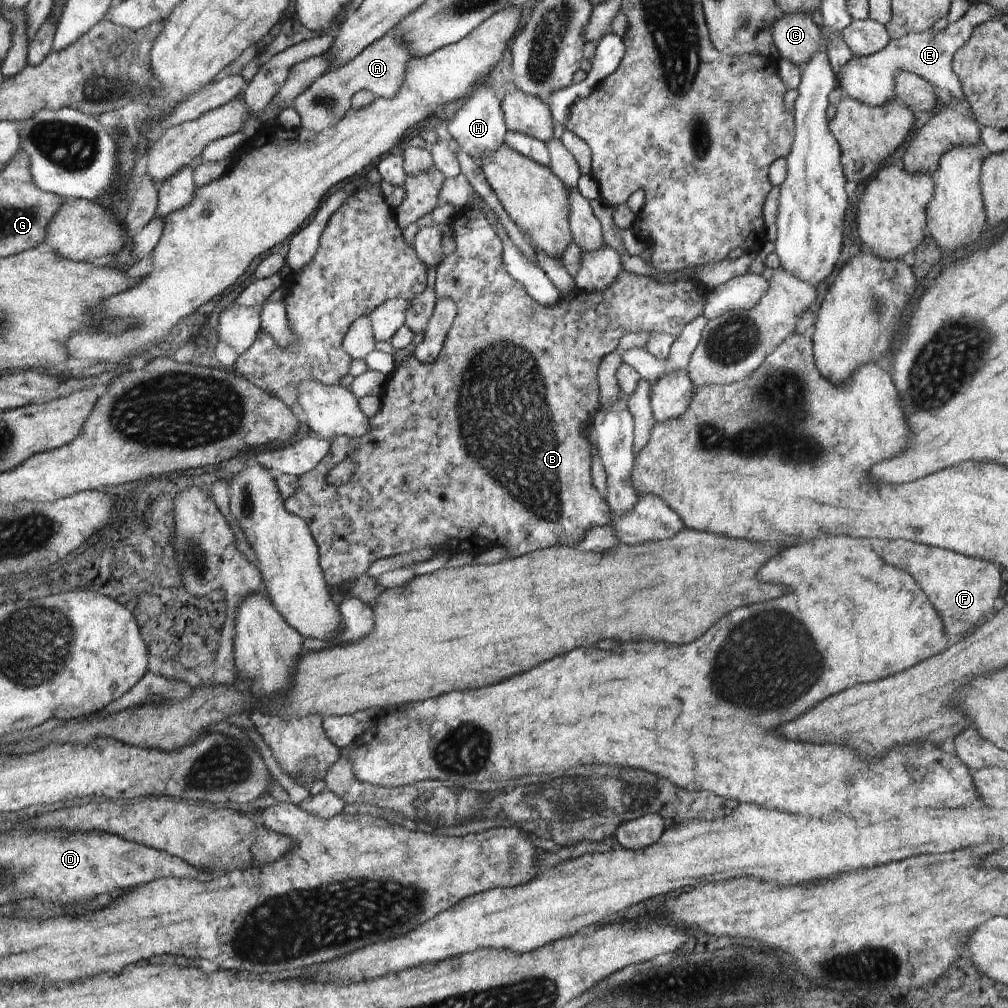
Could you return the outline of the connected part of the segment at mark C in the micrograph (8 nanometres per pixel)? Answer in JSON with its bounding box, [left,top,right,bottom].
[771,11,827,68]

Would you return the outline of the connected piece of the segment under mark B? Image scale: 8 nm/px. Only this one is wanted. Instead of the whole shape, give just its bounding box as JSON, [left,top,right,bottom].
[284,206,708,606]

